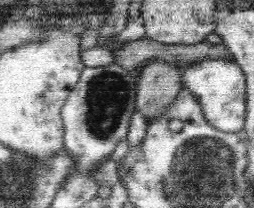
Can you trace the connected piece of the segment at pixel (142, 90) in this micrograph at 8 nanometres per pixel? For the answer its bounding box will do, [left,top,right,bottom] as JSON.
[137,61,181,125]

